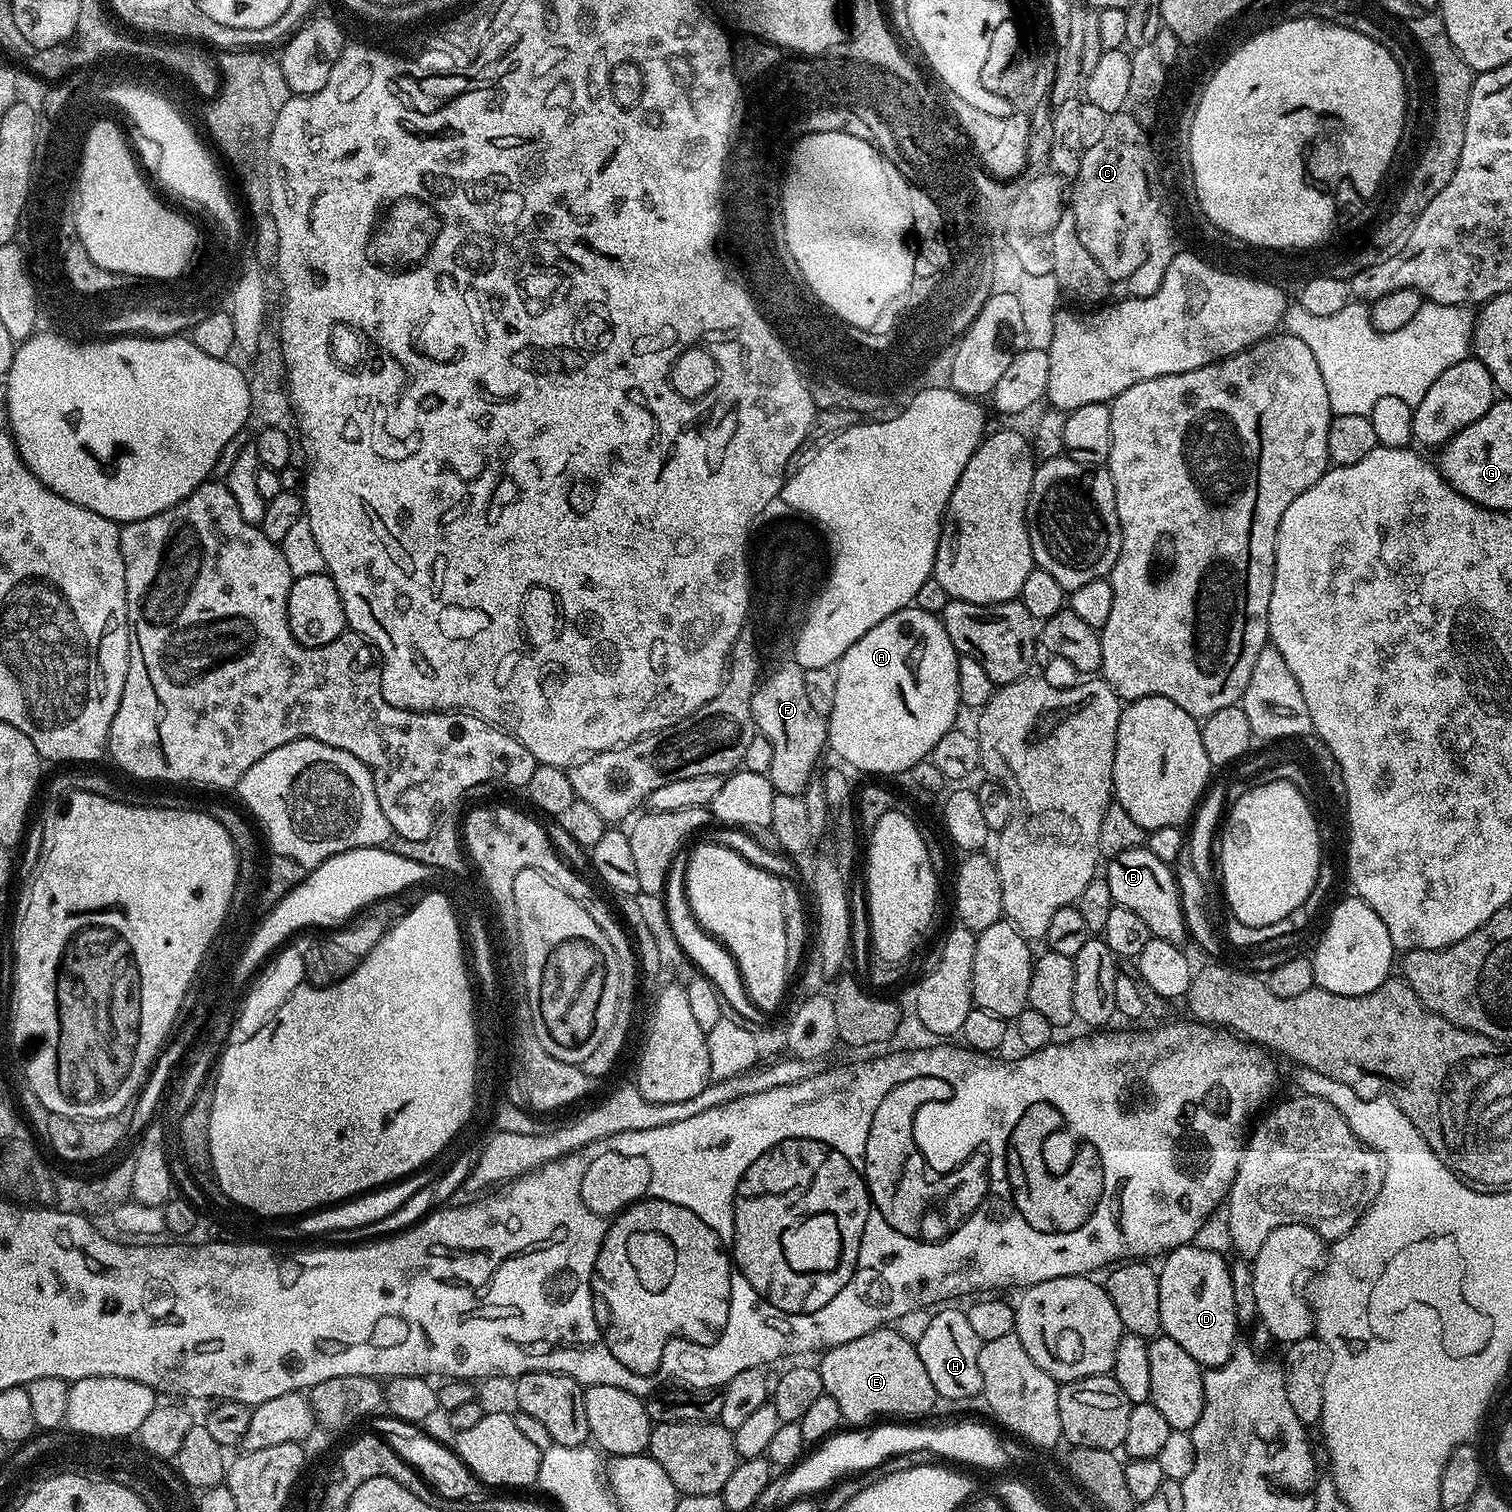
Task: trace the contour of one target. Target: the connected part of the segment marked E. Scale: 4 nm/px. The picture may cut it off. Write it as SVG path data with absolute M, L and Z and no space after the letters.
M895 1327L875 1328L870 1334L862 1334L862 1338L854 1338L854 1342L846 1342L827 1349L819 1360L818 1367L822 1374L824 1395L838 1402L838 1410L842 1410L844 1420L852 1423L849 1425L867 1425L869 1423L867 1420L871 1416L880 1416L876 1418L924 1416L938 1403L934 1382L930 1382L930 1374L926 1374L926 1366L922 1366L922 1358L918 1358L916 1345L902 1338L902 1334L898 1334Z

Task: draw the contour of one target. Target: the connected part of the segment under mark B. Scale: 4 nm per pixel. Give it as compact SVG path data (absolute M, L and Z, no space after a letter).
M1147 847L1126 850L1107 861L1106 879L1110 886L1113 905L1134 910L1157 940L1183 945L1186 940L1183 904L1180 901L1176 873L1169 865L1158 862Z

